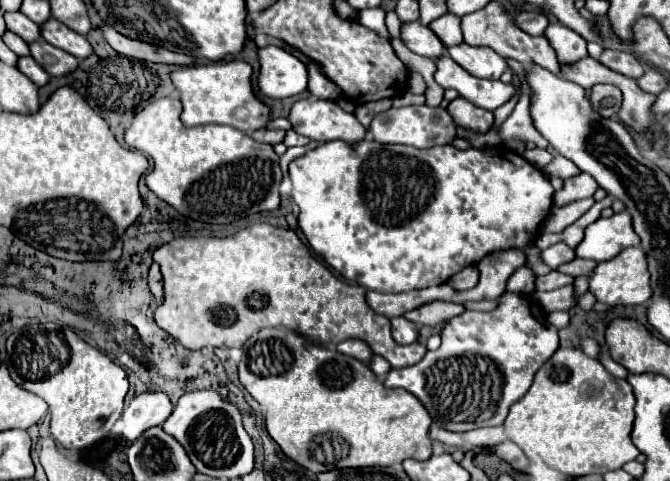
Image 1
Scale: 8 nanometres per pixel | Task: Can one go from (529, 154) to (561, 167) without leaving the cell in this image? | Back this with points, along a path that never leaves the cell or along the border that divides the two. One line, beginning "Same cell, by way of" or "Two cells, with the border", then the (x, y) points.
Two cells, with the border (541, 169), (548, 166), (552, 162), (552, 159), (554, 159), (554, 153)

